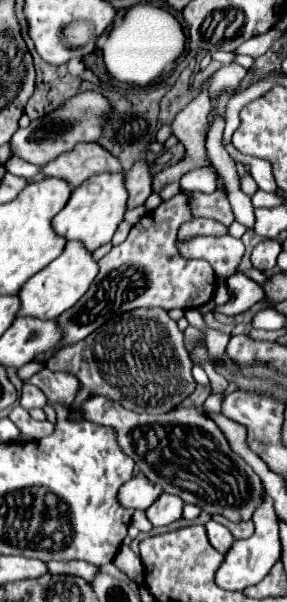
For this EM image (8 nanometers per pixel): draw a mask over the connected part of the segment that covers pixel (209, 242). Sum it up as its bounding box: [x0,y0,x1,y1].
[178,236,244,278]

